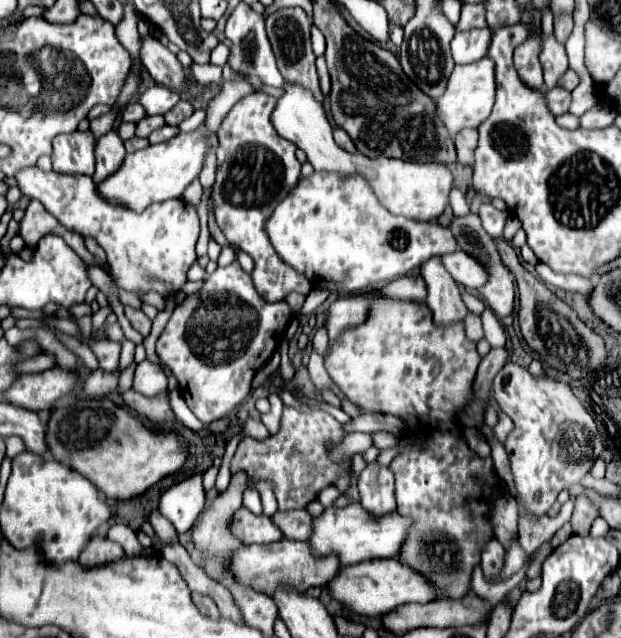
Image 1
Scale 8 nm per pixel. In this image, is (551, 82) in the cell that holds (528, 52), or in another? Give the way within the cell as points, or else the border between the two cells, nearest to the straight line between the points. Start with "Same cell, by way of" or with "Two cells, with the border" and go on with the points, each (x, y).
Two cells, with the border (544, 36), (543, 48), (540, 54), (540, 62), (542, 65), (544, 75), (544, 89)

